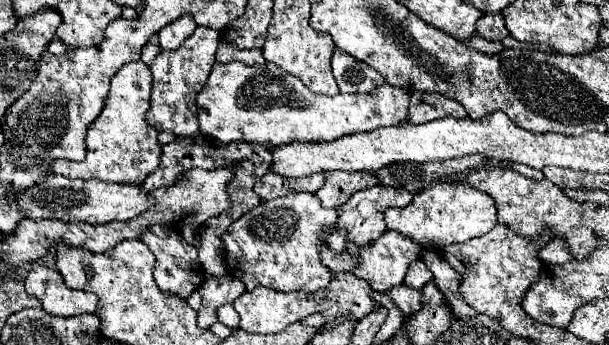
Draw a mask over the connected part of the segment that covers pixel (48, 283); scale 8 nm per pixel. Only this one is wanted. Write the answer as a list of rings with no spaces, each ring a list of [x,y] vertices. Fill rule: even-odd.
[[[35,265],[27,279],[25,291],[43,303],[43,309],[51,315],[71,317],[81,313],[95,313],[97,297],[89,291],[69,289],[57,269]]]

